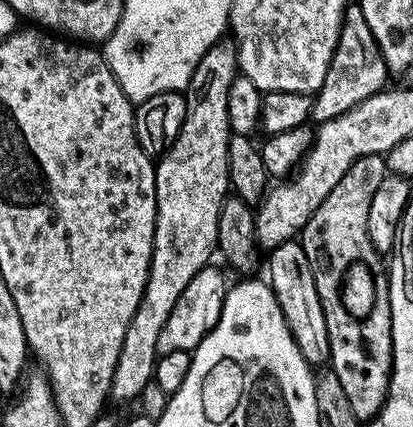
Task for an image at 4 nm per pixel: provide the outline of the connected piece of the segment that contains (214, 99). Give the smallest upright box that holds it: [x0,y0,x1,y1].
[109,41,238,404]

